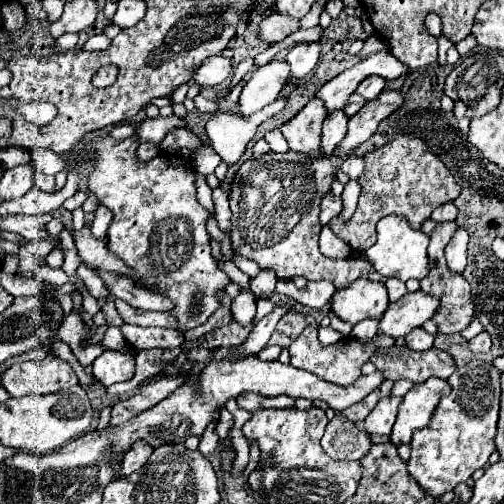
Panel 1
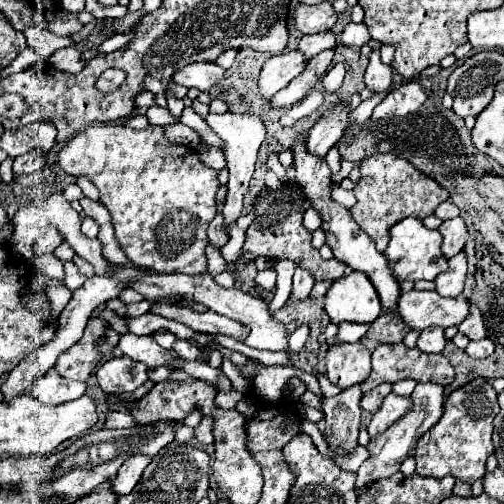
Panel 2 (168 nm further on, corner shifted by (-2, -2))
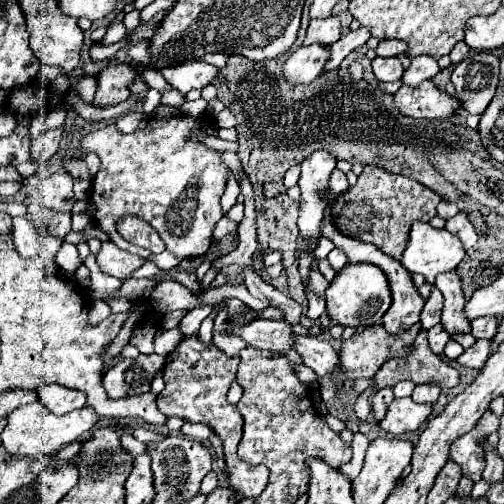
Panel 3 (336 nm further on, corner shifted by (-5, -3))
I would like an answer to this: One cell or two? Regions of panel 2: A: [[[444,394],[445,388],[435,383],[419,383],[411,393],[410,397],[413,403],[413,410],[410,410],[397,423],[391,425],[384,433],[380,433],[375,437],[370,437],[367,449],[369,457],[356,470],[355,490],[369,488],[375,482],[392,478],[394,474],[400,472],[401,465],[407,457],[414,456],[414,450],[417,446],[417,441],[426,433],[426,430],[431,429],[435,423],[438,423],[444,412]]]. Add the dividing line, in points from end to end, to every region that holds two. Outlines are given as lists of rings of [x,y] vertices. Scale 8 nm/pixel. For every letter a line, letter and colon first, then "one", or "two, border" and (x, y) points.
A: one

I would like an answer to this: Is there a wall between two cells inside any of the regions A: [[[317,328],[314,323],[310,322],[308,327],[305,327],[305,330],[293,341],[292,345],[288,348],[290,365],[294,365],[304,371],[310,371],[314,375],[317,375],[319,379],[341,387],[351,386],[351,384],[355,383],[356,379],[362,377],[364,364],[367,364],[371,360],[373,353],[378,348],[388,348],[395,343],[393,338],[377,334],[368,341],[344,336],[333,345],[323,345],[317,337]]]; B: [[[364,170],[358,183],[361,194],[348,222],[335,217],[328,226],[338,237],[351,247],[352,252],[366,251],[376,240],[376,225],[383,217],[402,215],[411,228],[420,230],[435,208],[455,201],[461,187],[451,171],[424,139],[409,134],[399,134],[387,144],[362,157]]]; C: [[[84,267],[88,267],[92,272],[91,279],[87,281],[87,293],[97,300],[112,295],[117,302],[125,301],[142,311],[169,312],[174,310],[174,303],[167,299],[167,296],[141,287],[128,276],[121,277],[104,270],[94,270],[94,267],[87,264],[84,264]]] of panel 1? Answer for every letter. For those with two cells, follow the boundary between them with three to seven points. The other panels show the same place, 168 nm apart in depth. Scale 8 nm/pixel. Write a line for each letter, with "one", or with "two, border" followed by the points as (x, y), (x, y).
A: one
B: one
C: two, border (92, 272), (103, 282), (109, 295)

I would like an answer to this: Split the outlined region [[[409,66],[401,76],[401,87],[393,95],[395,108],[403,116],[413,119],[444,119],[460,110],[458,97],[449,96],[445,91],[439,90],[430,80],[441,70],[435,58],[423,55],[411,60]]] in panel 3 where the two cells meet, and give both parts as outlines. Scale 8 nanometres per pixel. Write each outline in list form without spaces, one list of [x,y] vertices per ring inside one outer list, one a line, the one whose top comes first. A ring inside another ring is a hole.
[[[425,55],[411,60],[409,66],[401,76],[401,85],[406,87],[418,86],[421,82],[434,78],[441,70],[435,58]]]
[[[431,80],[421,82],[415,87],[401,87],[393,95],[395,108],[403,116],[413,119],[444,119],[454,115],[460,110],[460,101],[458,97],[449,96],[445,91],[439,90]]]

